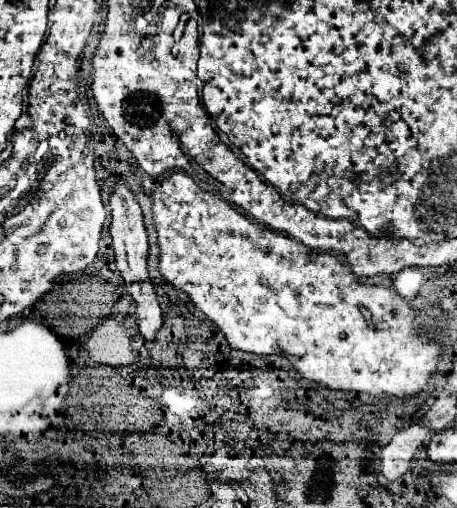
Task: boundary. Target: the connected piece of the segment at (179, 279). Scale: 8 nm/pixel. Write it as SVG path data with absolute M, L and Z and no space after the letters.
M174 173L168 179L162 179L160 183L156 183L154 191L152 191L152 213L154 213L154 227L158 231L158 247L160 247L160 273L164 275L166 281L170 281L172 285L180 285L182 291L186 291L192 299L192 303L210 319L214 321L214 325L218 325L218 329L226 335L226 341L240 351L250 351L250 353L258 353L258 355L268 355L268 353L276 353L282 351L286 355L290 355L292 367L296 371L300 371L302 377L324 383L330 389L340 389L340 391L356 391L356 393L370 393L374 397L378 395L394 395L394 397L410 397L416 395L420 389L424 389L428 375L436 371L436 359L440 355L440 347L426 339L420 337L416 333L418 323L422 321L416 303L408 303L404 301L398 293L394 293L390 287L384 285L368 285L368 283L360 283L356 279L356 275L350 271L350 267L346 267L346 259L342 259L342 255L332 255L332 253L324 253L324 251L310 251L310 247L306 247L302 241L284 235L280 231L274 231L270 227L264 227L256 221L252 221L250 217L246 217L244 213L240 213L238 209L234 209L232 205L226 205L224 199L202 191L188 175L184 173Z

